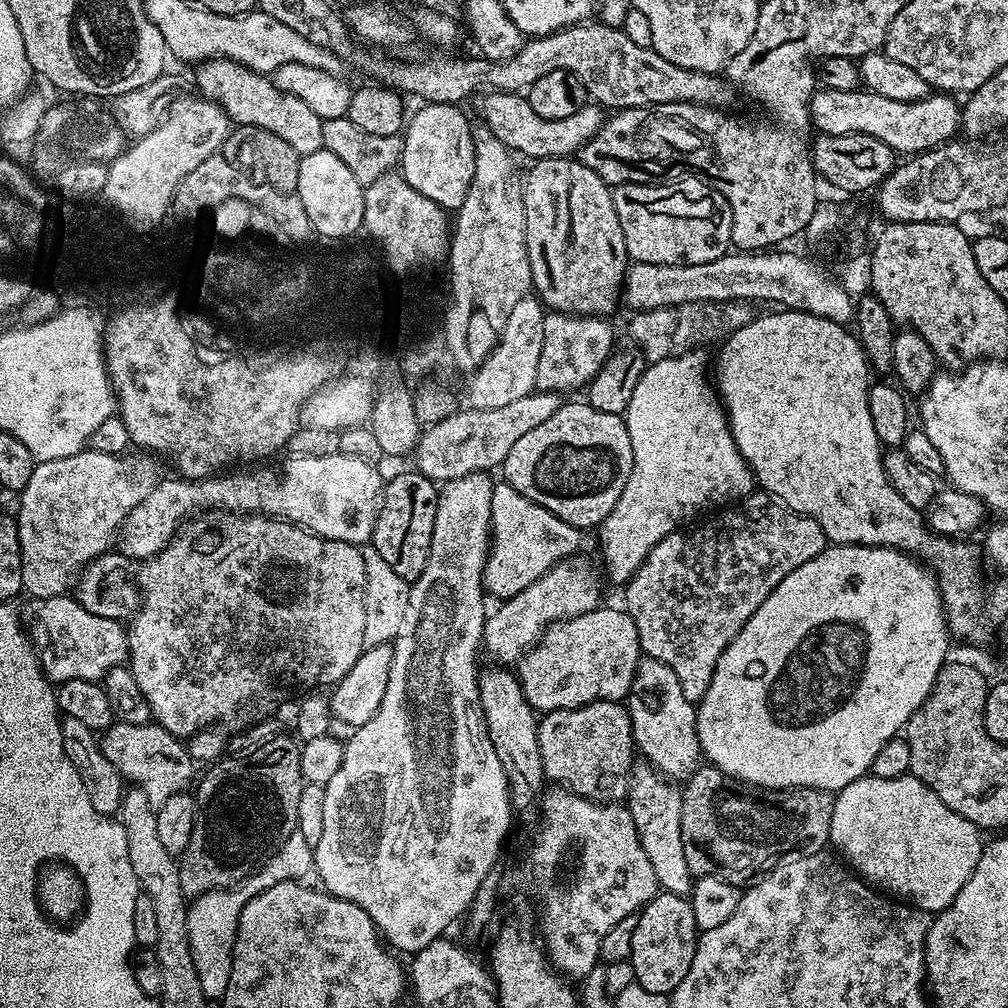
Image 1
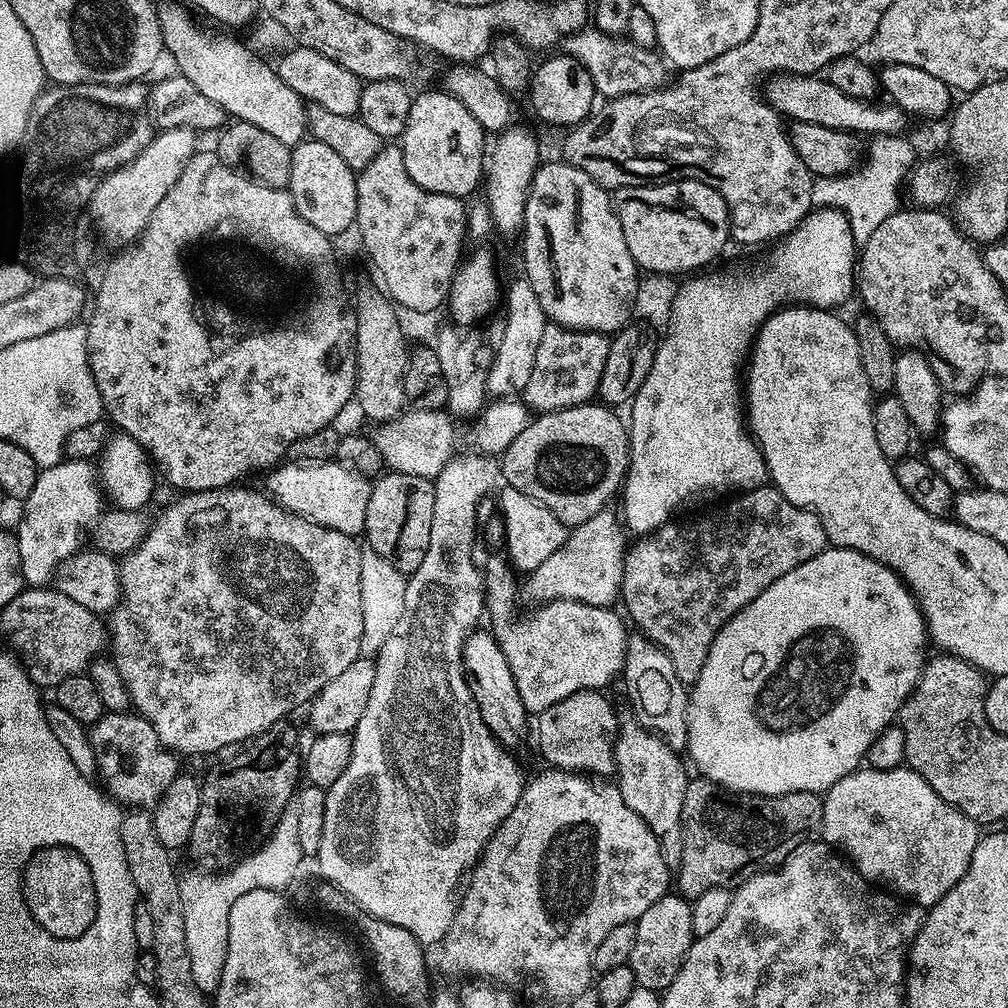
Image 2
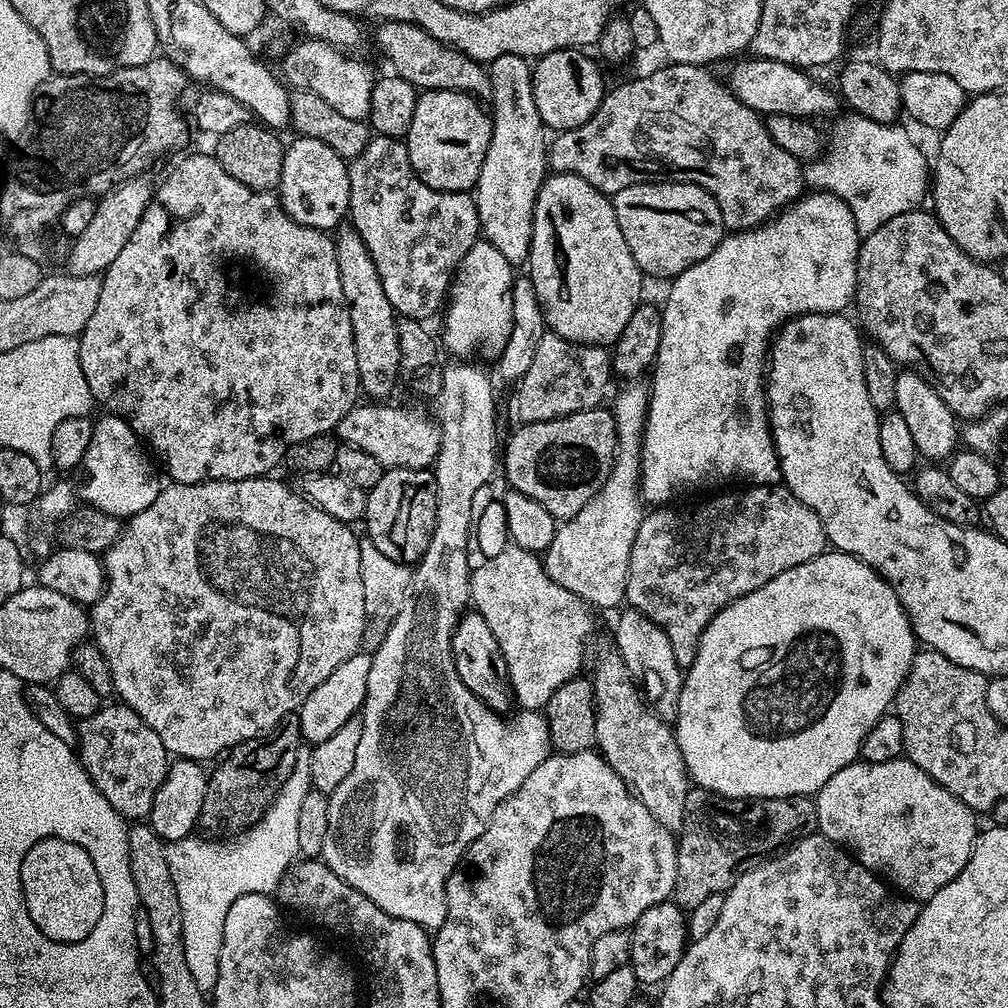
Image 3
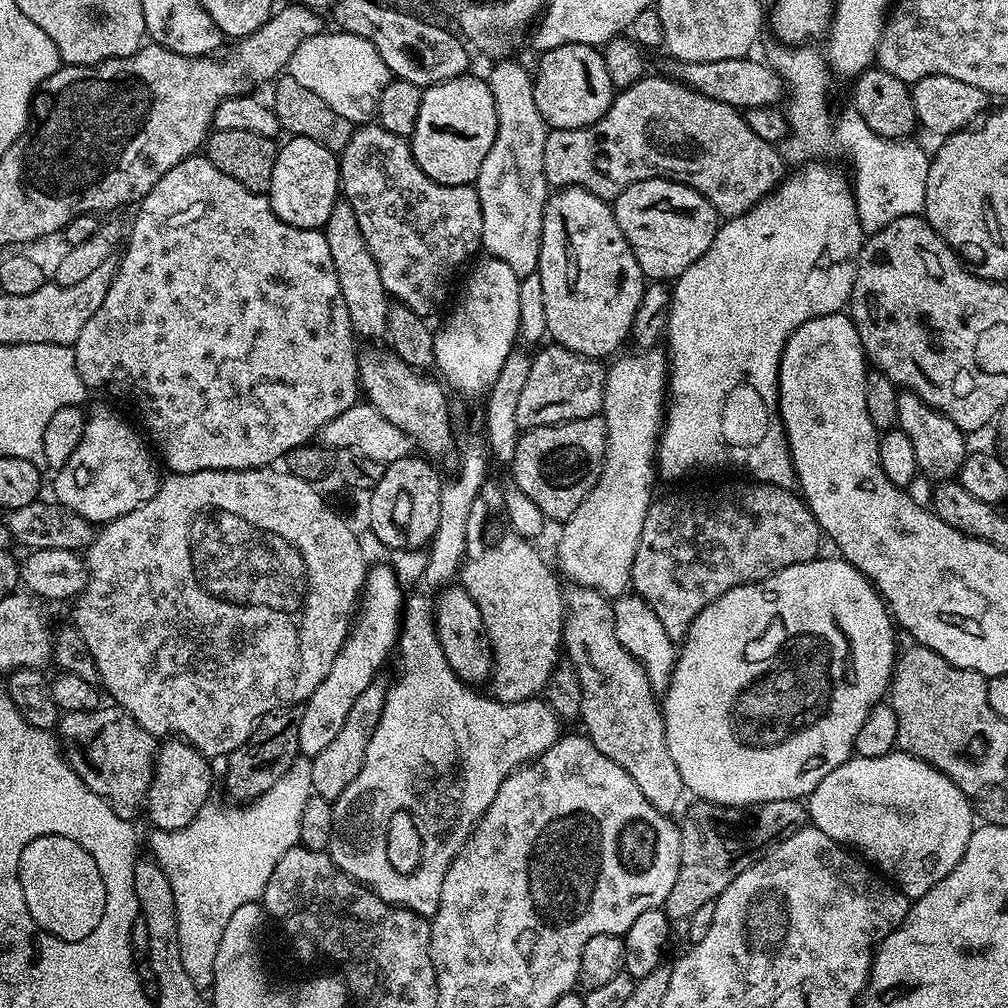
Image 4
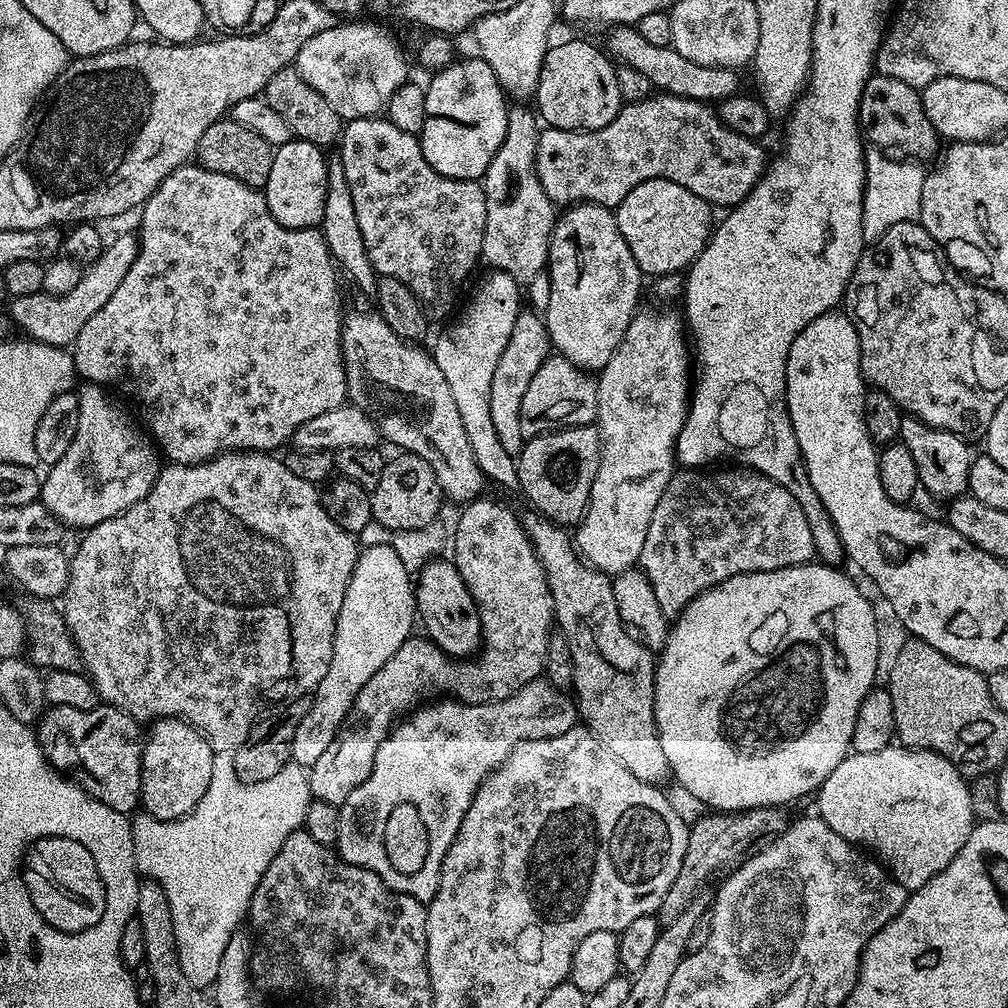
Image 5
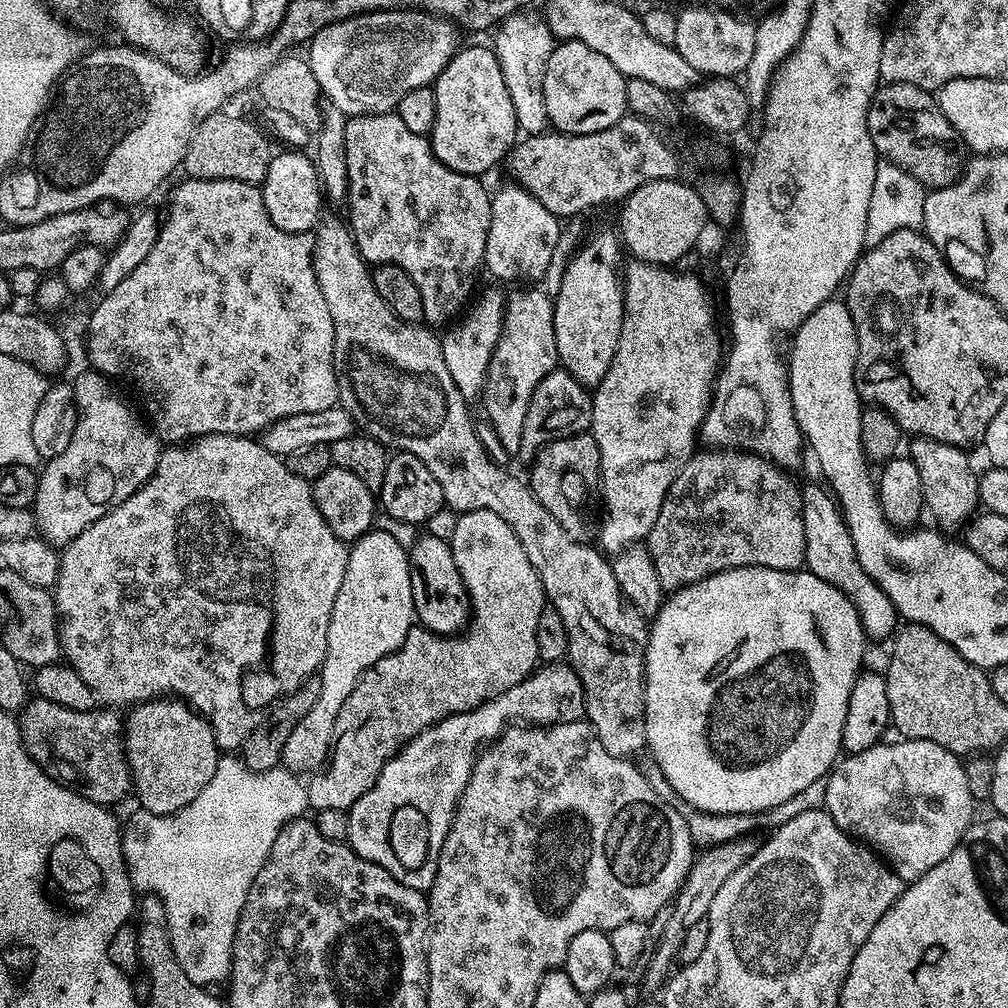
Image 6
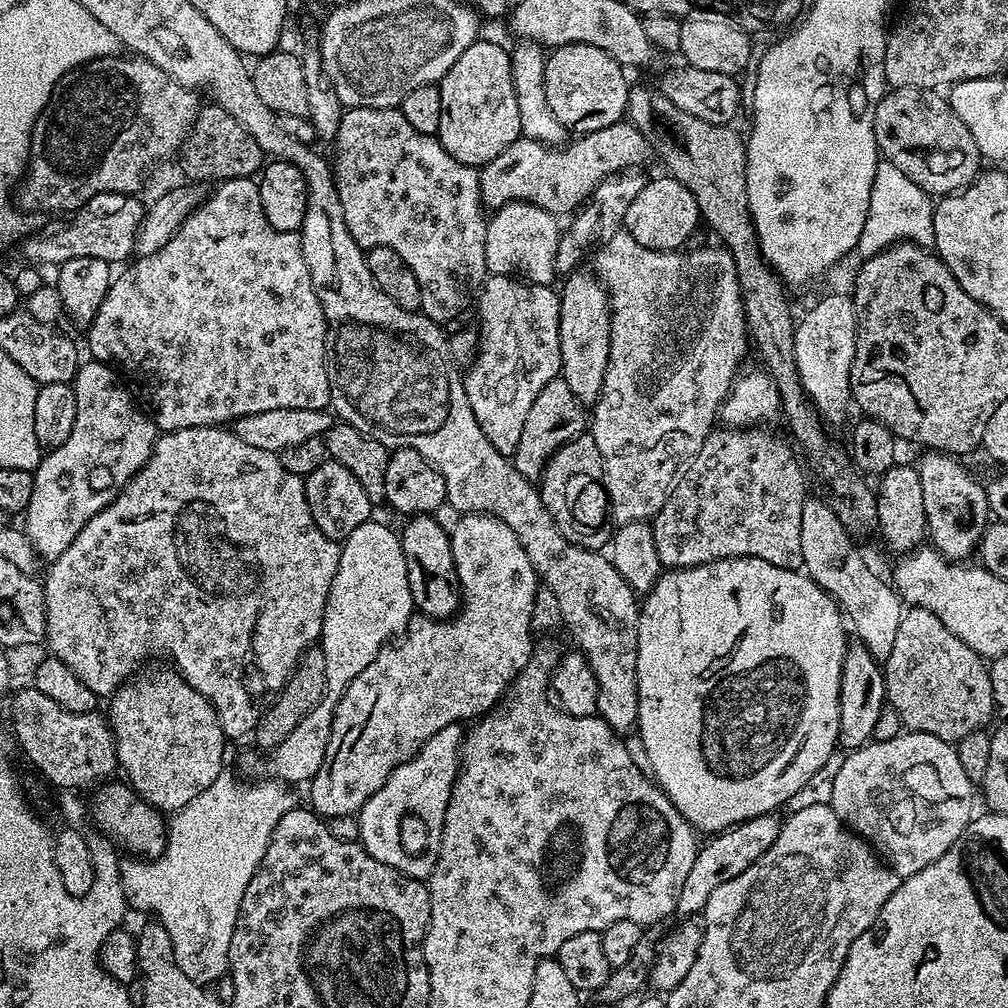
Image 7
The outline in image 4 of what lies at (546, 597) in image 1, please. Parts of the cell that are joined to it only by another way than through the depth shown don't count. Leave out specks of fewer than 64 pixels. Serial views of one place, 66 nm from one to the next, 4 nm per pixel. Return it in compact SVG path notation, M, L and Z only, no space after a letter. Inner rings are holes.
M653 346L643 350L633 351L633 356L624 356L620 354L607 365L608 377L606 378L606 390L604 391L604 407L602 415L606 422L606 434L608 441L606 442L606 458L602 466L602 474L598 478L598 482L594 486L594 490L590 490L590 494L586 494L586 498L582 502L582 506L578 506L578 510L574 510L574 514L569 520L563 521L560 532L560 541L556 544L556 560L560 563L559 571L572 579L573 585L582 588L593 588L602 593L603 596L615 598L623 596L629 591L632 583L632 567L634 566L634 554L638 554L638 538L642 538L642 522L646 522L646 514L648 507L652 505L654 493L652 493L652 483L658 480L658 469L656 467L656 446L660 439L660 429L664 427L664 414L666 411L666 397L668 395L668 357L659 347Z

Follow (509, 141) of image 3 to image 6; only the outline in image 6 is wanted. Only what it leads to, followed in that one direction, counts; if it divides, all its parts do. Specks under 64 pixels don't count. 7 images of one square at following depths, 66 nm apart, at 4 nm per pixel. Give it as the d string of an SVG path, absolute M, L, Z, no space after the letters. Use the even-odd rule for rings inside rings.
M511 183L491 193L490 230L486 234L483 267L500 280L521 280L521 285L528 286L543 281L546 270L553 267L561 221L546 210L543 200L534 198L519 183Z

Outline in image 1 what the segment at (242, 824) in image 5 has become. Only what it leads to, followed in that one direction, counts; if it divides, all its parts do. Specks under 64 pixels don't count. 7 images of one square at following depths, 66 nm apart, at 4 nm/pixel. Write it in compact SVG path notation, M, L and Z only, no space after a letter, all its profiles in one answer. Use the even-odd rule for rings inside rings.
M298 831L292 832L290 838L280 847L280 851L267 861L259 870L252 873L242 884L237 884L235 888L227 890L217 890L215 892L204 892L191 901L188 910L188 937L190 938L190 954L194 958L194 970L198 970L198 982L202 982L202 994L206 994L209 1001L219 1002L226 994L226 982L230 982L230 966L232 965L232 951L236 945L236 927L240 921L242 910L250 898L254 898L260 892L266 891L270 886L274 886L283 880L296 880L304 871L309 871L314 860L313 849L302 838Z

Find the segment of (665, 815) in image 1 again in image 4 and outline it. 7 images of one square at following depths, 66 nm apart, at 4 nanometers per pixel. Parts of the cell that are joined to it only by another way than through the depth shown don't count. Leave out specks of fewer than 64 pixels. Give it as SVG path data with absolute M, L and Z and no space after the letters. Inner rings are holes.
M579 586L569 587L564 592L564 638L562 641L563 651L567 659L576 667L578 682L582 686L582 702L580 703L579 723L584 723L583 731L589 740L594 742L606 758L618 762L630 778L646 794L646 798L659 812L665 814L675 813L676 803L680 795L685 795L686 789L682 782L682 774L678 774L678 766L674 758L670 758L670 750L666 746L666 730L664 729L664 713L658 693L650 686L650 678L646 676L646 670L618 642L618 634L614 630L614 610L612 600L603 596L593 588Z

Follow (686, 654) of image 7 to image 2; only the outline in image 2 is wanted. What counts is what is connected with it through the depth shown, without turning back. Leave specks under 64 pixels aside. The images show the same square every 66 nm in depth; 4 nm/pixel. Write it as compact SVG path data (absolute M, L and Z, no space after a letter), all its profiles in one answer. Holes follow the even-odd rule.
M829 546L825 548L823 552L818 553L814 558L802 562L802 566L794 566L794 570L790 570L790 574L782 574L782 578L778 578L778 582L766 586L766 590L762 590L762 594L758 594L758 598L754 598L750 601L742 611L738 614L734 614L726 621L722 626L722 630L718 630L718 634L710 646L710 654L706 654L706 662L698 674L695 684L691 685L690 688L690 695L688 697L687 755L692 755L692 760L696 763L697 770L700 771L697 773L699 773L703 779L712 780L716 784L721 784L722 787L727 788L729 792L753 792L754 794L762 794L763 796L777 796L778 794L790 794L791 792L818 792L823 794L828 791L830 786L834 786L834 782L846 778L846 774L856 771L857 768L865 763L874 738L878 738L878 734L882 734L882 730L889 728L893 721L899 717L900 708L907 702L908 696L916 689L916 683L920 681L920 675L924 669L926 657L929 655L928 648L930 649L928 626L924 623L924 616L920 613L920 606L916 597L912 595L912 589L901 580L900 575L892 568L887 568L882 562L878 562L858 550Z

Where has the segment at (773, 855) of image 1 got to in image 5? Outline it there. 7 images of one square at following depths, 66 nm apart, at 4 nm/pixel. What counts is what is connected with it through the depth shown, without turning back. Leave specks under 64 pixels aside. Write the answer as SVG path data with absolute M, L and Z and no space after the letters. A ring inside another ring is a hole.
M783 807L774 808L746 808L742 812L709 811L709 816L704 816L688 830L686 854L682 858L682 870L678 870L678 878L666 890L666 898L662 898L662 906L655 917L660 921L661 928L670 926L682 910L686 910L695 896L701 895L704 887L715 878L716 872L727 874L750 859L757 856L766 846L770 846L787 830L790 816L787 816Z

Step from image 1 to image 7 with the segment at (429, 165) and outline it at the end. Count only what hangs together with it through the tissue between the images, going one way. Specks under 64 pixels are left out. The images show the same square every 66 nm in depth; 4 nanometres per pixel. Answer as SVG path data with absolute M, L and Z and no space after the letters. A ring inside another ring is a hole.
M477 38L462 54L458 62L438 82L442 98L442 122L438 139L454 158L472 168L490 163L510 142L520 139L518 98L514 94L512 57L509 49L492 40Z

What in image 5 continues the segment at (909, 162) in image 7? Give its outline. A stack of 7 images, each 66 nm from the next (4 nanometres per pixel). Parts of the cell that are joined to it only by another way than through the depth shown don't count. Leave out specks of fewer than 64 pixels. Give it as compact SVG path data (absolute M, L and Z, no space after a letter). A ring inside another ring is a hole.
M879 74L868 77L860 99L860 130L869 145L904 158L924 162L936 152L938 137L930 118L926 118L920 92L906 82L898 82L898 78Z

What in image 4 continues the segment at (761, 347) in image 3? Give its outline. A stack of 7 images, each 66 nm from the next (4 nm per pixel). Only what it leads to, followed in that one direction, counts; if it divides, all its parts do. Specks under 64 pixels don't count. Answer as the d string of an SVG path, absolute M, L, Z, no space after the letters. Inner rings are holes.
M812 162L801 167L793 174L785 175L776 189L768 196L763 196L750 210L740 216L725 219L716 229L714 242L710 242L710 250L698 258L698 262L690 265L682 275L676 277L671 285L672 301L668 311L668 327L666 329L666 355L668 357L668 395L664 427L660 429L660 439L656 446L656 467L659 475L668 480L676 480L687 468L712 468L715 464L733 464L744 472L749 472L756 482L795 489L796 471L790 454L788 439L784 433L784 424L780 421L780 355L794 330L807 320L813 320L826 314L841 311L847 305L848 296L854 286L856 277L856 261L860 259L860 250L866 239L862 226L858 222L856 199L847 175L844 176L836 168L823 168L820 162Z

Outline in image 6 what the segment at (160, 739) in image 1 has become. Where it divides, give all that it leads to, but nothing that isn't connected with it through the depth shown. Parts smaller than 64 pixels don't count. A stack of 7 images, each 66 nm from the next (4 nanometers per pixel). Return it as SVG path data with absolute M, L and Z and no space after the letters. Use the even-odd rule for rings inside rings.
M39 698L29 699L24 705L23 712L19 713L18 723L20 726L20 733L24 739L24 745L28 747L30 758L34 758L34 762L38 762L38 766L44 769L47 776L52 776L60 784L64 784L67 788L73 788L79 796L85 796L90 802L95 804L102 804L105 806L116 806L119 800L124 800L133 791L132 786L132 772L128 769L128 755L124 753L124 720L121 717L116 717L115 711L109 710L104 706L97 706L91 708L88 712L82 710L66 710L66 706L58 706L58 702L50 702L49 700L42 700Z

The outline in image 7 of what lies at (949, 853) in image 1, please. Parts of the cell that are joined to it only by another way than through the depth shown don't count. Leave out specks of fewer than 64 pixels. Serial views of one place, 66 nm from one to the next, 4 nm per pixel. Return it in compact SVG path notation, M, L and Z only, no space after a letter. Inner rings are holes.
M904 730L901 731L900 735L889 740L872 740L862 748L849 751L847 755L848 757L841 762L840 769L837 770L836 777L832 780L830 803L834 814L840 819L845 828L867 840L897 876L901 878L913 876L918 874L918 870L926 870L926 866L930 866L930 862L942 858L942 854L946 854L946 850L950 850L952 843L964 833L968 823L974 819L974 811L972 812L972 789L974 789L974 783L966 776L966 772L962 770L955 747L949 741L942 738L934 738L934 734L922 734L921 732Z

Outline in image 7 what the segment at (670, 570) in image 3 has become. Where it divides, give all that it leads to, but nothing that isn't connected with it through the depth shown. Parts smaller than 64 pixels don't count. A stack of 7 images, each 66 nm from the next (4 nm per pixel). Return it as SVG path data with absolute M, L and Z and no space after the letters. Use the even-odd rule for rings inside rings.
M720 426L717 427L711 434L706 438L706 442L702 442L702 446L699 450L694 453L693 456L683 465L682 471L677 475L672 488L668 491L668 497L666 498L666 502L662 502L662 506L658 510L658 514L652 517L650 523L652 526L652 533L654 534L654 550L658 550L658 558L660 559L661 565L665 569L671 570L674 568L693 568L694 566L702 566L703 564L709 564L710 562L714 562L715 560L721 560L722 558L738 558L739 556L749 556L750 558L762 558L766 562L770 562L774 566L782 566L783 568L794 568L799 569L802 565L802 506L804 505L804 501L806 497L809 495L808 488L804 485L804 472L805 469L802 467L800 469L800 464L796 461L797 453L794 451L793 445L789 443L787 444L784 440L779 440L778 437L775 436L772 432L763 432L763 427L760 426Z

